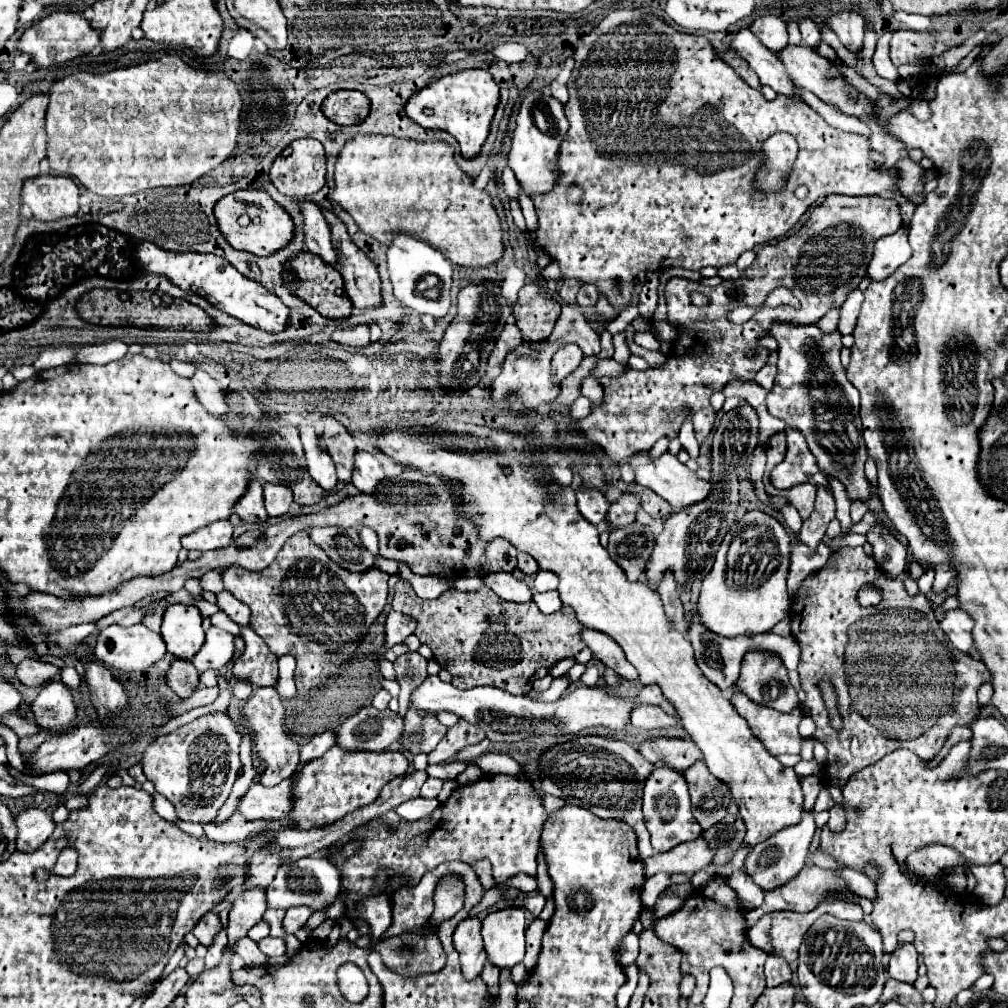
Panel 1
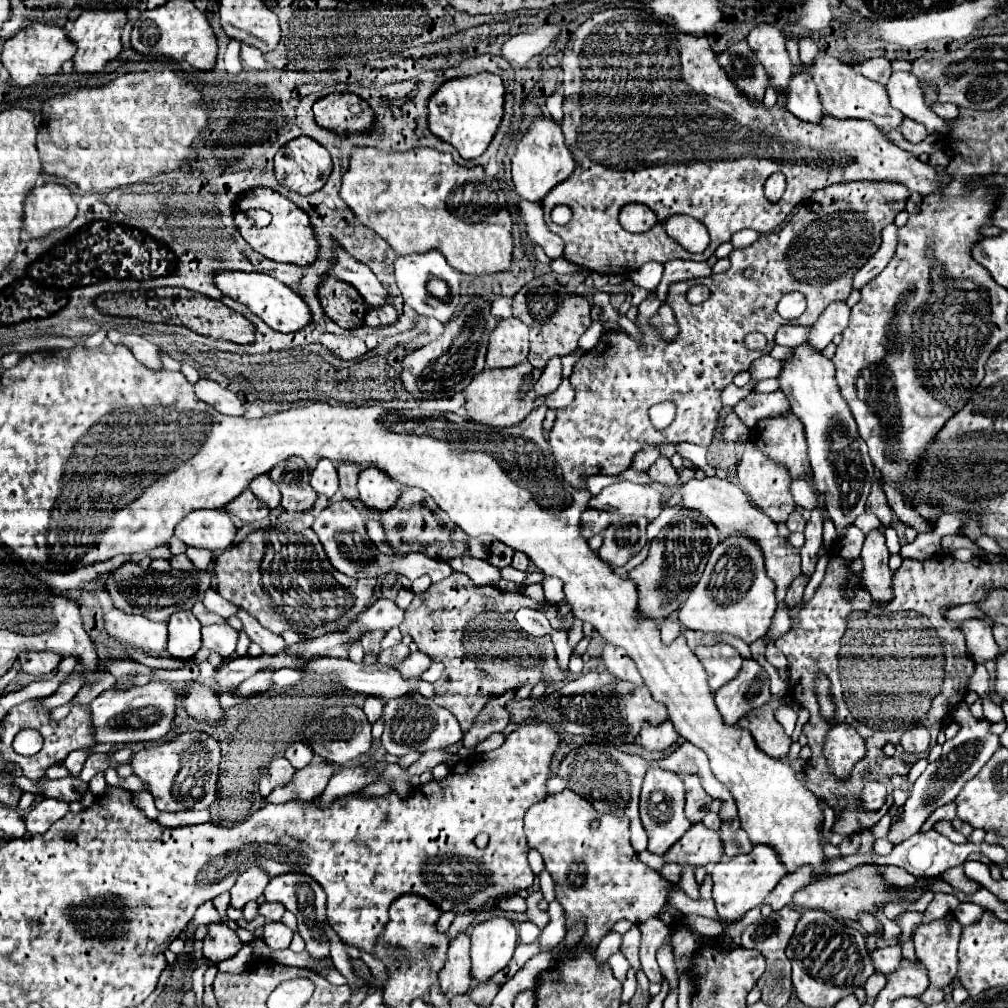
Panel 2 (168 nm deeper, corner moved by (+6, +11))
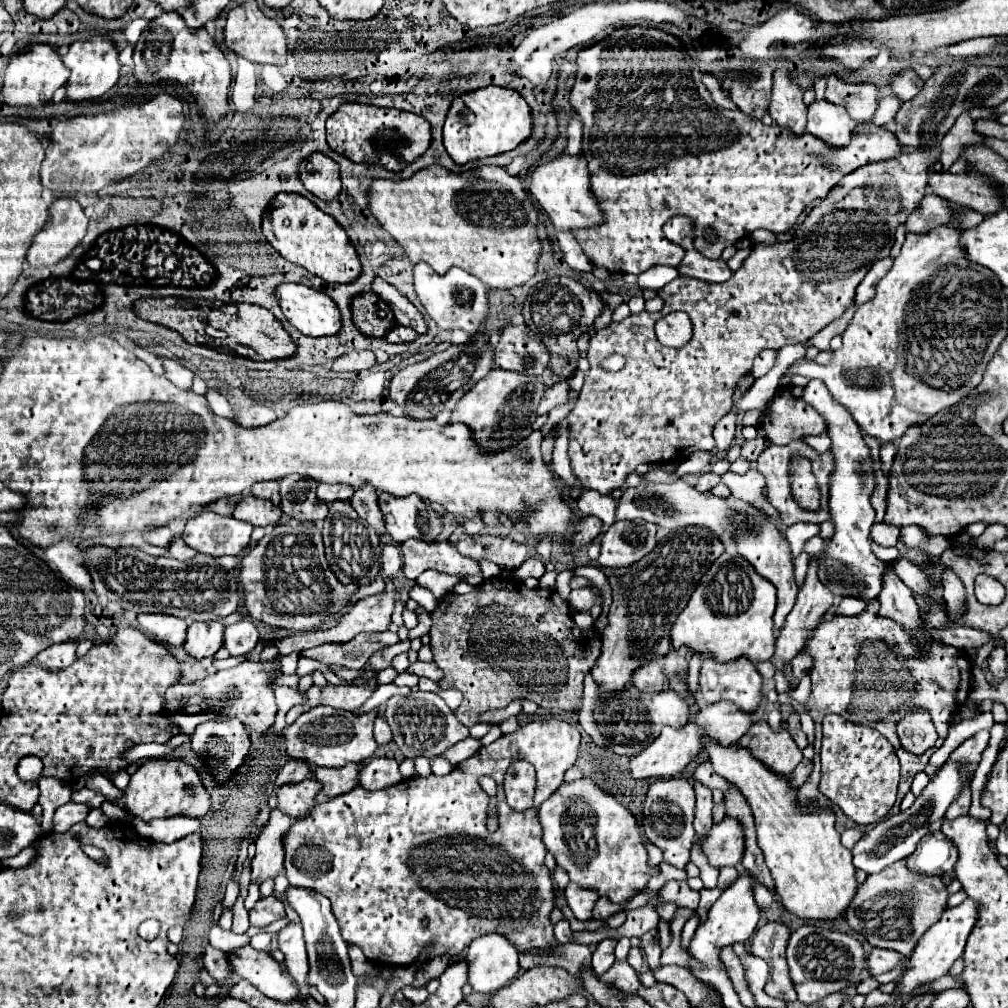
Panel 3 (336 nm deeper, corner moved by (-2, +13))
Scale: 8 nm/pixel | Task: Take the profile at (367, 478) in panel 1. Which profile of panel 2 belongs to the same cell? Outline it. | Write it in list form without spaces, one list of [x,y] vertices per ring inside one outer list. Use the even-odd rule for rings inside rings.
[[[366,468],[358,478],[358,490],[364,508],[384,512],[394,508],[400,498],[398,494],[402,492],[402,486],[394,484],[394,480],[386,480],[386,476],[382,476],[382,472],[378,472],[376,468]]]

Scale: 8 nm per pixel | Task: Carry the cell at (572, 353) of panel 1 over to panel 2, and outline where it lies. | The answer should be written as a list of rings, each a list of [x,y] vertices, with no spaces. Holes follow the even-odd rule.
[[[552,358],[548,362],[546,370],[542,372],[534,392],[536,392],[536,396],[548,396],[548,394],[556,392],[560,382],[562,382],[562,364],[560,364],[560,358]]]

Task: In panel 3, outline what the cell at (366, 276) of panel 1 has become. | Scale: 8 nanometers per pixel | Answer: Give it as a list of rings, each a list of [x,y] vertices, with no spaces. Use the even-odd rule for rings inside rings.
[[[396,324],[394,330],[390,330],[390,332],[386,334],[386,340],[388,340],[388,342],[410,342],[410,340],[416,340],[416,338],[418,338],[416,330],[406,328],[406,326],[402,326],[402,324]]]

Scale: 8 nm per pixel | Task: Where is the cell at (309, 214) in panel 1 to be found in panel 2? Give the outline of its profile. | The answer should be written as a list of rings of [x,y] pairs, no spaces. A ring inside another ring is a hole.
[[[338,244],[336,252],[338,252],[338,262],[332,268],[334,278],[354,286],[372,308],[382,308],[384,304],[390,302],[386,288],[378,282],[378,278],[370,272],[370,268],[366,268],[366,264],[354,260],[348,252],[342,252],[342,246]]]

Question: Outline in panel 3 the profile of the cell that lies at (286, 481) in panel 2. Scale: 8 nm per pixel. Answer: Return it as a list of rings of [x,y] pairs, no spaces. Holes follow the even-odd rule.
[[[290,474],[280,480],[280,494],[282,502],[280,508],[290,518],[296,518],[298,522],[306,520],[324,520],[328,516],[328,504],[318,502],[316,498],[316,486],[312,478],[302,478],[298,474]]]

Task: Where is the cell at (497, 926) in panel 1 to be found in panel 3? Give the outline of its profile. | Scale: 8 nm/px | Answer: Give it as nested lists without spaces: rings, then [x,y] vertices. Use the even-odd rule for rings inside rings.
[[[498,932],[478,936],[470,946],[466,960],[470,964],[468,982],[476,992],[496,992],[506,986],[520,970],[518,950]]]

